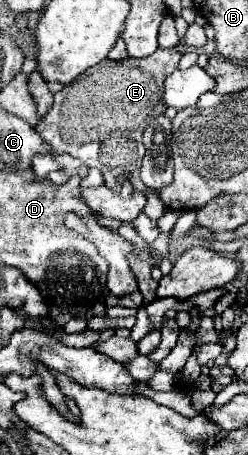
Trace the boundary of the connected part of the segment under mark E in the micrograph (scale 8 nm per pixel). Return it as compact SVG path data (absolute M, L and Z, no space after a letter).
M158 48L148 58L124 58L102 60L96 66L80 74L72 84L66 84L54 94L54 106L40 120L34 130L50 146L48 154L36 154L32 158L32 172L36 180L42 180L52 170L62 170L54 156L70 154L82 160L88 168L99 169L105 185L120 192L119 176L141 167L144 156L144 126L154 122L158 112L164 112L162 102L164 78L176 70L180 52L176 48Z

